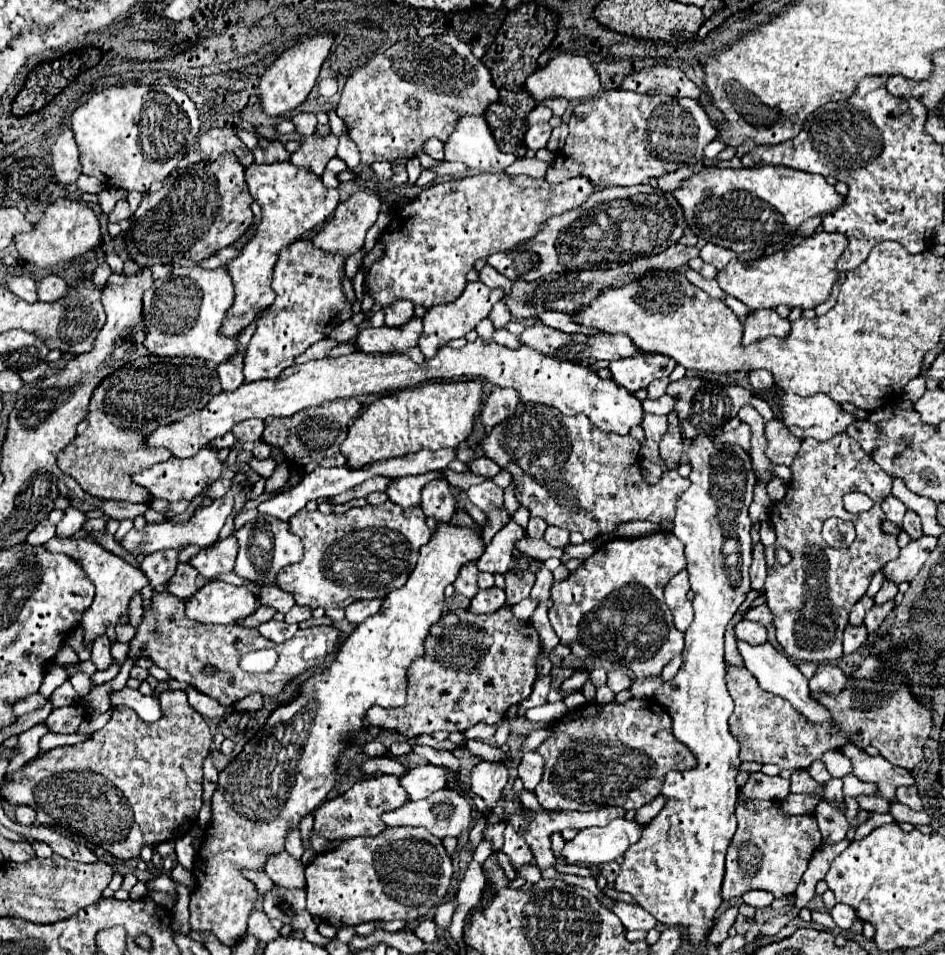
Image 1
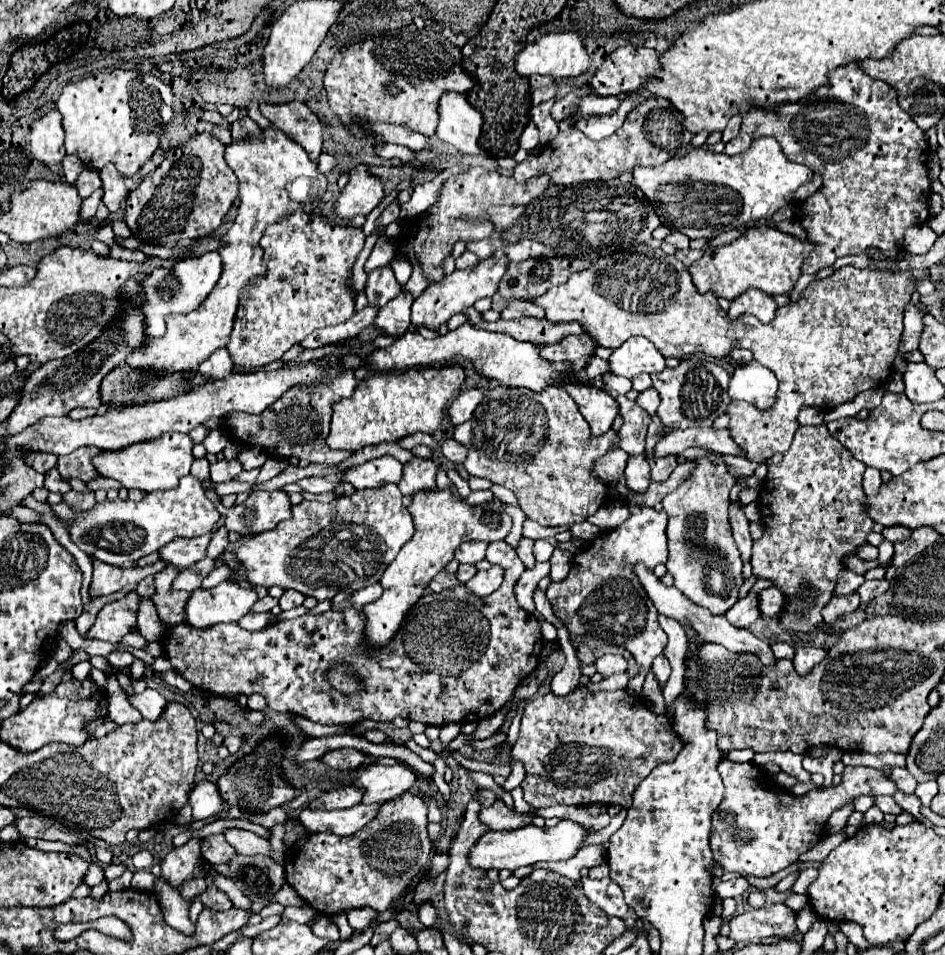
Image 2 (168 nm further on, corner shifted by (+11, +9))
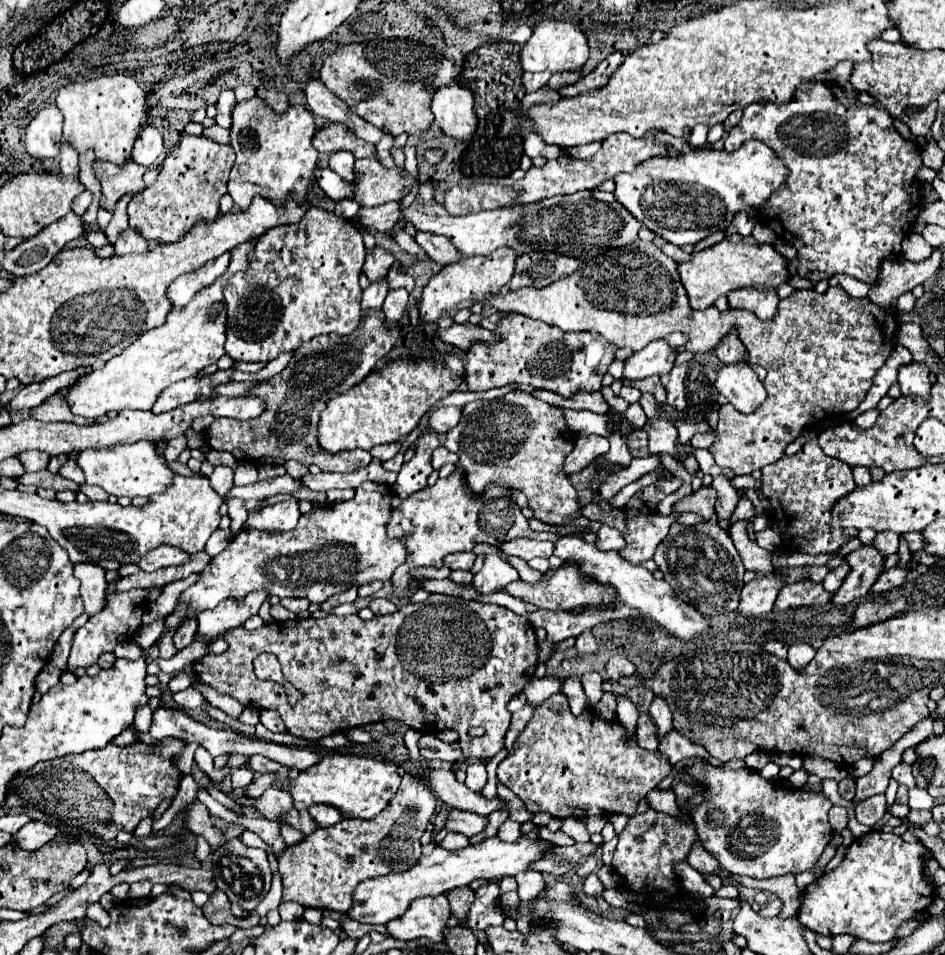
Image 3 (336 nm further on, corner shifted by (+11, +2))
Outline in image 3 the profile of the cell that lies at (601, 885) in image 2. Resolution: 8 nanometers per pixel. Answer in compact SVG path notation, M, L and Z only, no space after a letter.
M590 873L590 875L586 877L586 881L584 881L584 893L590 895L590 897L594 897L594 899L602 897L602 893L604 893L604 885L602 885L602 881L598 879L596 873Z

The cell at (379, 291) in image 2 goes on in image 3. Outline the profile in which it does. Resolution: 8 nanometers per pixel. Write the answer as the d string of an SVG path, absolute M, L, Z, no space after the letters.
M376 245L374 251L366 255L364 273L370 279L370 283L376 283L376 281L380 281L380 279L384 279L388 275L392 263L394 263L394 255Z

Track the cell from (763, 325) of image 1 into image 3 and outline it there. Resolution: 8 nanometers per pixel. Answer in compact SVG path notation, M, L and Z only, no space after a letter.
M738 289L728 295L730 309L748 309L752 311L758 319L766 321L776 315L778 309L778 295L776 289Z

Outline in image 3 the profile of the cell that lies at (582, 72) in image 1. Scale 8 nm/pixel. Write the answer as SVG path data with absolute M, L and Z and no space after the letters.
M542 21L534 27L532 37L520 51L520 65L524 71L540 73L562 73L562 71L580 71L588 59L586 35L578 25L560 23L560 21Z

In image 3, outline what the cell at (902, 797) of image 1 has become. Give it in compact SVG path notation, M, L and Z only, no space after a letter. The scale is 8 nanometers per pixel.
M904 763L896 765L894 771L892 771L892 777L894 777L900 785L906 785L908 789L914 789L914 787L916 787L916 781L914 781L914 777L912 777L910 765L904 765Z

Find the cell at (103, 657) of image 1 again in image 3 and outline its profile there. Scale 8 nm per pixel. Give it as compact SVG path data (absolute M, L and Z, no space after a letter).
M78 563L74 565L74 575L82 583L82 599L84 599L84 609L92 617L94 613L100 613L106 607L106 571L98 565L90 563Z

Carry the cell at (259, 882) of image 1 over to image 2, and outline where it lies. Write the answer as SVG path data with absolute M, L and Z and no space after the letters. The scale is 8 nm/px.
M214 834L214 836L208 836L208 838L202 838L200 840L202 844L202 858L206 858L210 864L226 864L234 854L236 850L222 838L222 834Z

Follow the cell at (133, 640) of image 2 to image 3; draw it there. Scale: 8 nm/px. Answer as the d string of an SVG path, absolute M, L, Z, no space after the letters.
M193 641L188 647L178 651L170 659L158 658L156 660L161 671L166 673L174 673L184 669L185 666L201 659L208 653L207 645Z

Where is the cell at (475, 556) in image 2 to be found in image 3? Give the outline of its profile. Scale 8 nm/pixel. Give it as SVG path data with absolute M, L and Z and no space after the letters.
M462 551L462 553L452 553L444 557L444 565L450 569L472 569L476 555L472 551Z

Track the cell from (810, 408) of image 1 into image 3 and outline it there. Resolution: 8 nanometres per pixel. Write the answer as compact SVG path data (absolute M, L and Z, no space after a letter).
M746 361L722 365L722 369L718 371L716 389L740 413L754 413L754 409L758 409L766 401L766 389Z

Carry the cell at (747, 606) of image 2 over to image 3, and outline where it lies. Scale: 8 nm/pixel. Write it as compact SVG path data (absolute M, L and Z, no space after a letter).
M774 573L766 575L764 579L752 579L750 583L746 583L740 593L738 615L750 617L750 619L768 615L774 607L776 595L782 589L782 585L784 585L784 579L776 577Z

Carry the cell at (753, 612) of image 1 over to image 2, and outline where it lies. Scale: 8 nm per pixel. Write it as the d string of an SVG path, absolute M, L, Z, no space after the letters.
M776 586L766 588L760 592L760 612L764 616L778 616L786 606L786 594Z

